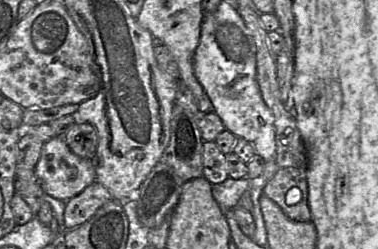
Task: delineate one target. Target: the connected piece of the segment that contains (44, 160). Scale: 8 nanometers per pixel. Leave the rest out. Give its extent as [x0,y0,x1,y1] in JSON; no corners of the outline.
[34,137,96,202]

